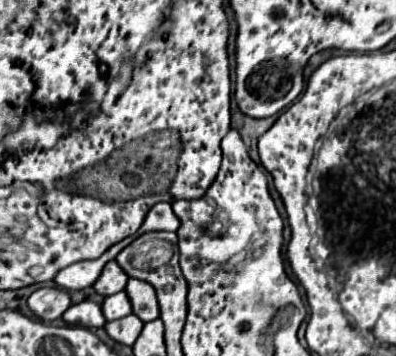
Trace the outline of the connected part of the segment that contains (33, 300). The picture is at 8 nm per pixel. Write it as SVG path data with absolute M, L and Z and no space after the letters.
M44 286L30 294L28 306L40 320L56 320L70 308L70 294L62 288Z

